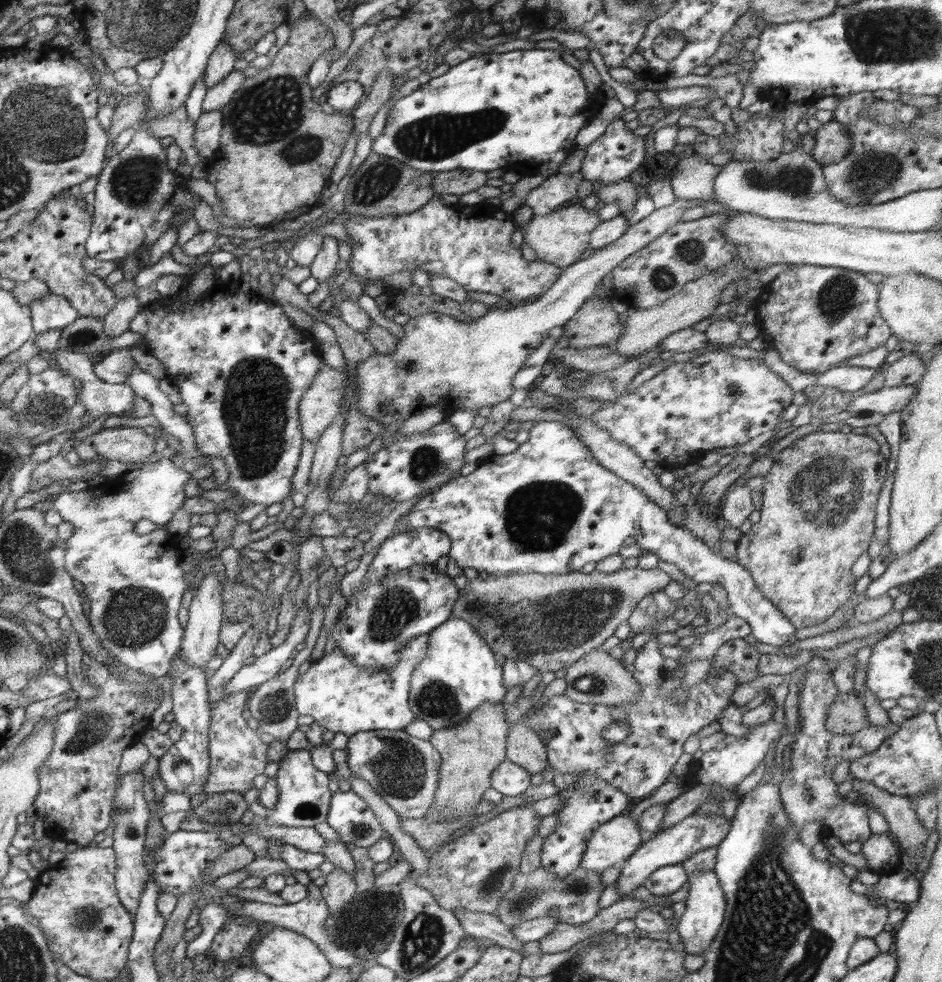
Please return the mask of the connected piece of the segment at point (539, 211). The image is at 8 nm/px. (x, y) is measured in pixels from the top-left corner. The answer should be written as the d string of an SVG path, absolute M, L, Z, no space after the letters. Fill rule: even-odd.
M580 171L574 175L558 172L532 189L525 197L525 204L533 210L535 216L550 214L556 209L576 201L577 186L583 179L586 178L583 178Z

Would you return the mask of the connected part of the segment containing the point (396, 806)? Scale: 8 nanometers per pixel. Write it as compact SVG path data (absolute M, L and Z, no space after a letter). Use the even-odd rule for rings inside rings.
M405 730L364 731L348 736L346 750L351 774L368 782L388 807L401 818L424 819L434 803L442 759L429 740L414 738Z

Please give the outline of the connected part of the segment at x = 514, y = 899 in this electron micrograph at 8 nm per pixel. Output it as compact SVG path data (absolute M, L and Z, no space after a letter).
M540 866L530 874L518 873L513 887L503 896L495 916L512 928L534 918L554 918L556 922L581 926L597 916L598 900L606 887L602 885L600 872L582 869L578 866L566 876L557 876Z

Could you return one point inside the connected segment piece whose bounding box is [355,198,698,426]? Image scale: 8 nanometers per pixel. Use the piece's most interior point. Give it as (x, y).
(442, 362)

